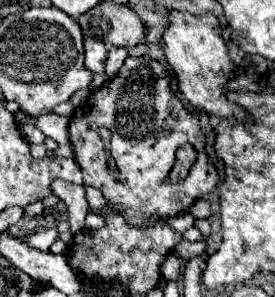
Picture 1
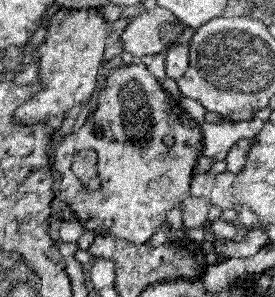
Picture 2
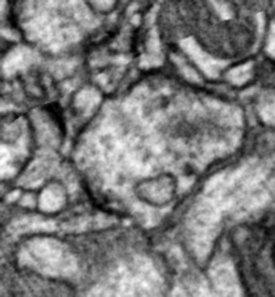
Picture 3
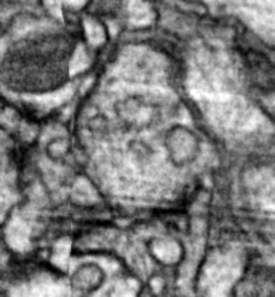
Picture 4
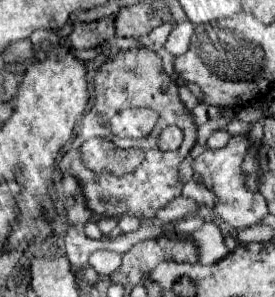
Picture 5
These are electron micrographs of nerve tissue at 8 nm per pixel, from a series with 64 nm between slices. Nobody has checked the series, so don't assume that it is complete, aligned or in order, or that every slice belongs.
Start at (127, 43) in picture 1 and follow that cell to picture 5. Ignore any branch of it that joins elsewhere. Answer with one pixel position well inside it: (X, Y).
(135, 22)

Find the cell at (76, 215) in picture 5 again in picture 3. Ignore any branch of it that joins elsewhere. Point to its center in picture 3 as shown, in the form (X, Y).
(83, 224)

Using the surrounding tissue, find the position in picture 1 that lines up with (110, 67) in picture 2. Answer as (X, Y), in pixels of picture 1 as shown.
(162, 56)

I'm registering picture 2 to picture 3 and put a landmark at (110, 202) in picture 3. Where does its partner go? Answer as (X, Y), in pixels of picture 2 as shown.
(86, 215)

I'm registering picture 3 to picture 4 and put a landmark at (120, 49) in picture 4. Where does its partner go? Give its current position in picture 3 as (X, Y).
(234, 103)

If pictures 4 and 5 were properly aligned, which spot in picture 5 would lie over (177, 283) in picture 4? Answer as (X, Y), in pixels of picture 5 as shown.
(96, 293)

